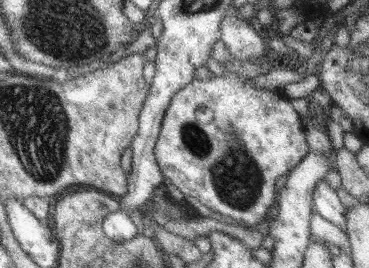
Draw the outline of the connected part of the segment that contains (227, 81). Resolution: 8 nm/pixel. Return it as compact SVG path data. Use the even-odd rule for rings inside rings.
M224 69L223 75L226 76L212 74L212 77L208 78L208 80L195 79L184 89L175 93L174 99L171 100L170 107L167 108L166 115L163 117L162 131L155 145L155 159L160 167L162 176L166 177L184 196L193 197L202 205L209 208L210 211L224 215L224 217L229 217L237 222L246 223L246 228L250 228L250 226L256 226L256 223L262 223L262 221L269 219L266 215L268 215L270 207L276 201L276 187L274 187L276 185L276 179L282 177L282 175L286 175L288 171L292 172L294 167L297 167L303 162L306 153L309 153L311 149L308 143L306 143L306 137L304 137L304 129L302 129L300 115L290 105L290 99L284 99L286 94L283 91L272 93L272 91L264 91L264 88L254 88L248 82L249 79L241 78L237 73L230 72L228 74L228 70L226 69Z

